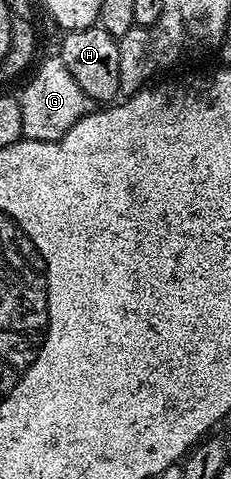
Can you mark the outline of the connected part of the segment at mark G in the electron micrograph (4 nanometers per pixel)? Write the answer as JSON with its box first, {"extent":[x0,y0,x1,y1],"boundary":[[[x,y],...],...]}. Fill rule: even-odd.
{"extent":[19,56,95,141],"boundary":[[[60,56],[49,57],[37,69],[37,74],[25,85],[25,90],[19,93],[21,110],[23,111],[22,138],[31,141],[58,141],[79,119],[94,112],[95,103],[75,83],[71,71],[61,61]]]}

